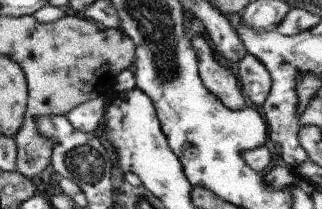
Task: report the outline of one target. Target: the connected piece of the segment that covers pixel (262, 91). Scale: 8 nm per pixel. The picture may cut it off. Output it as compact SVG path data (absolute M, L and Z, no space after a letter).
M247 52L237 61L237 70L242 95L252 102L253 106L259 106L270 89L269 73L259 60Z

